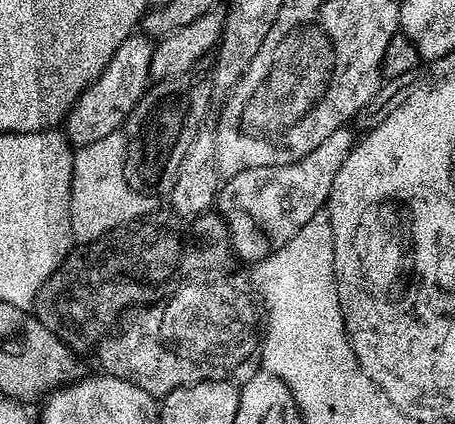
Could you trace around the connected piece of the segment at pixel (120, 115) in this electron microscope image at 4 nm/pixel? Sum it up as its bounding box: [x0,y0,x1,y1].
[63,34,153,146]

